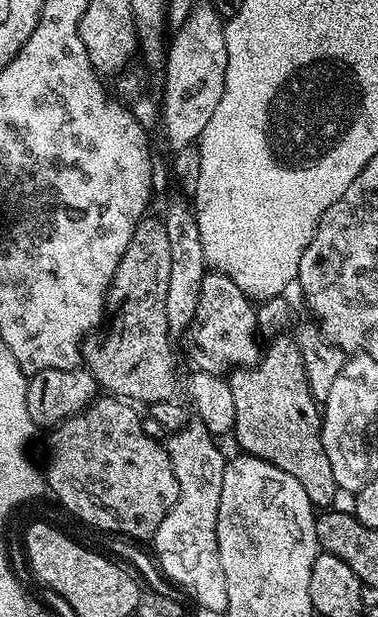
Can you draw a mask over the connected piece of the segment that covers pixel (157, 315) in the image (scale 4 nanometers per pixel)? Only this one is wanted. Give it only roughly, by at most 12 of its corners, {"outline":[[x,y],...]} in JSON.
{"outline":[[144,219],[80,359],[150,406],[175,392],[166,223]]}

